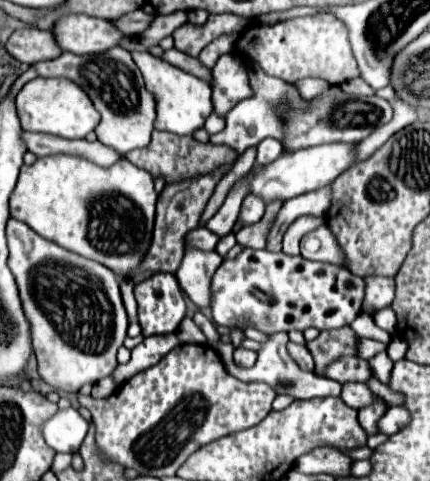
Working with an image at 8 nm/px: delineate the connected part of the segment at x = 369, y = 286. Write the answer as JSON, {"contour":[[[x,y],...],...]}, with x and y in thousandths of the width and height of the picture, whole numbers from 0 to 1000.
{"contour":[[[851,576],[851,617],[842,642],[851,651],[874,651],[902,638],[916,622],[916,580],[912,576]]]}

